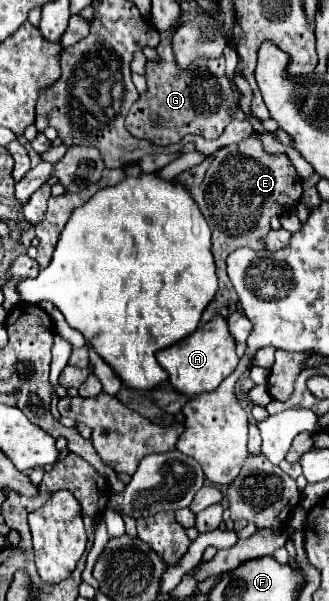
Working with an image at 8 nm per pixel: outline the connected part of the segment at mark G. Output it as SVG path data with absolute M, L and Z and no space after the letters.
M162 31L160 35L164 41L158 45L158 55L160 61L152 63L148 61L146 65L146 83L148 91L140 95L136 105L132 105L128 117L126 117L126 129L140 139L148 139L156 145L168 145L178 143L184 135L200 135L204 139L216 139L222 135L222 129L232 121L230 117L230 107L240 99L240 93L232 89L228 77L226 77L226 65L224 57L216 61L196 61L190 65L190 69L182 71L178 69L172 49L170 49L170 39L174 31Z

